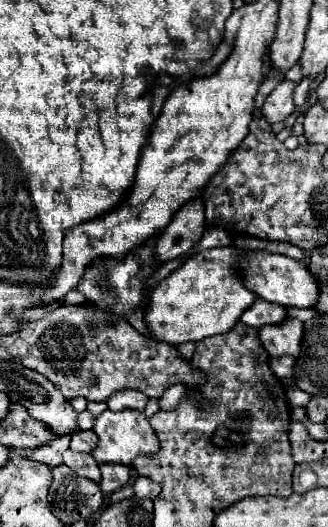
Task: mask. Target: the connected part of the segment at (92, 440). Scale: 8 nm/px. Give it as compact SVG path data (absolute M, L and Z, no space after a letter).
M76 431L70 435L70 447L74 451L84 451L84 453L90 453L92 447L96 445L96 435L92 431Z

